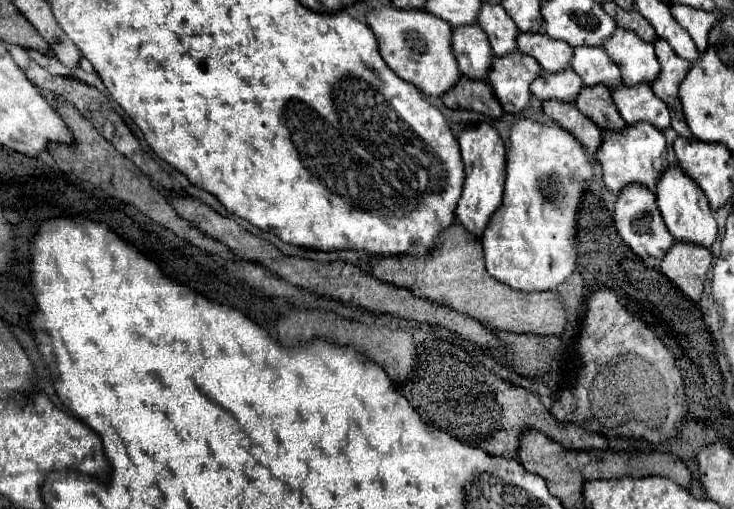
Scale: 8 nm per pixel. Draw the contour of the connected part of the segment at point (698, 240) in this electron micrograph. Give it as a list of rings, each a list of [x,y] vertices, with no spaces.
[[[670,166],[670,170],[666,170],[666,174],[662,174],[662,182],[658,182],[658,194],[656,194],[656,204],[662,212],[662,218],[670,230],[670,234],[680,240],[680,242],[694,242],[694,244],[702,244],[706,248],[712,246],[712,242],[716,240],[716,220],[714,220],[714,212],[710,210],[710,204],[706,202],[706,196],[702,194],[702,190],[698,190],[698,184],[678,166]]]

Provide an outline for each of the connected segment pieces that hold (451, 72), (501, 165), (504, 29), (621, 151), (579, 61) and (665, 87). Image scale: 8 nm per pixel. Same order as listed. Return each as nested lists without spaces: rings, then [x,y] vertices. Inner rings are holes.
[[[384,6],[380,10],[366,12],[366,22],[376,34],[380,54],[384,62],[406,82],[414,84],[426,96],[442,96],[460,78],[456,58],[452,54],[450,36],[452,26],[434,18],[428,10],[400,10]]]
[[[488,122],[468,126],[458,134],[462,160],[466,166],[466,182],[464,192],[458,202],[458,220],[464,224],[466,230],[470,230],[476,236],[482,236],[490,216],[498,210],[502,202],[504,192],[504,178],[506,178],[506,148],[496,128],[492,128]]]
[[[482,2],[482,10],[478,14],[478,26],[486,32],[496,56],[504,56],[516,50],[518,28],[500,4]]]
[[[640,122],[638,126],[624,126],[622,130],[606,130],[602,134],[602,144],[596,162],[602,166],[606,186],[616,194],[624,186],[634,182],[640,182],[650,190],[656,190],[658,176],[668,168],[664,134],[658,128],[648,126],[646,122]]]
[[[600,46],[574,48],[574,62],[570,62],[570,66],[584,80],[584,86],[604,84],[608,88],[614,88],[622,82],[620,68]]]
[[[658,38],[654,42],[654,50],[656,50],[656,58],[660,62],[660,72],[658,72],[658,78],[652,82],[652,90],[668,106],[668,110],[672,114],[672,128],[678,132],[678,136],[692,138],[692,132],[684,120],[684,112],[682,112],[680,100],[678,100],[678,86],[680,86],[682,78],[688,74],[690,62],[678,58],[678,54],[674,54],[670,44],[662,38]]]

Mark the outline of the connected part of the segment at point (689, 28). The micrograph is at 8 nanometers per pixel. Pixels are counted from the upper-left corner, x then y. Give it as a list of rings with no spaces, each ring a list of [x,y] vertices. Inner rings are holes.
[[[670,4],[670,10],[672,10],[672,16],[676,18],[676,22],[690,34],[696,48],[700,52],[704,52],[706,44],[708,44],[708,32],[718,22],[716,12],[694,10],[692,6],[682,6],[682,4]]]

